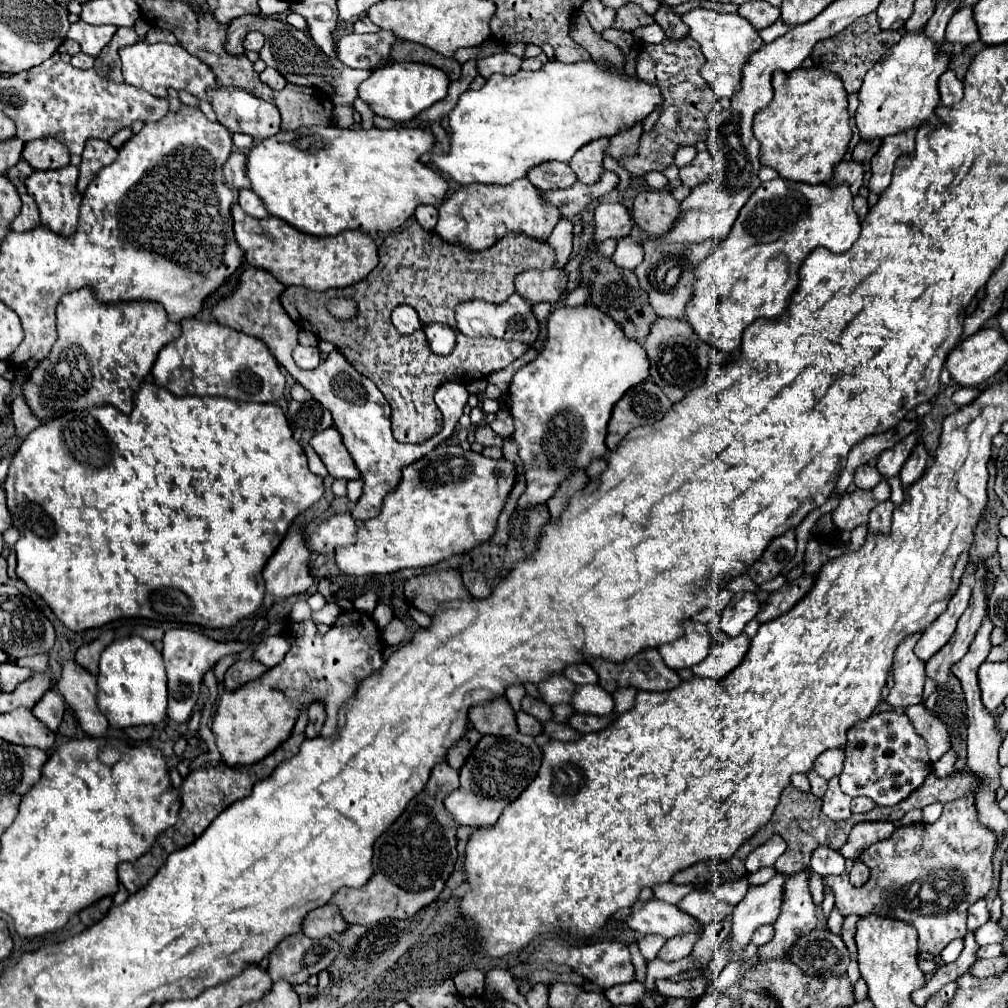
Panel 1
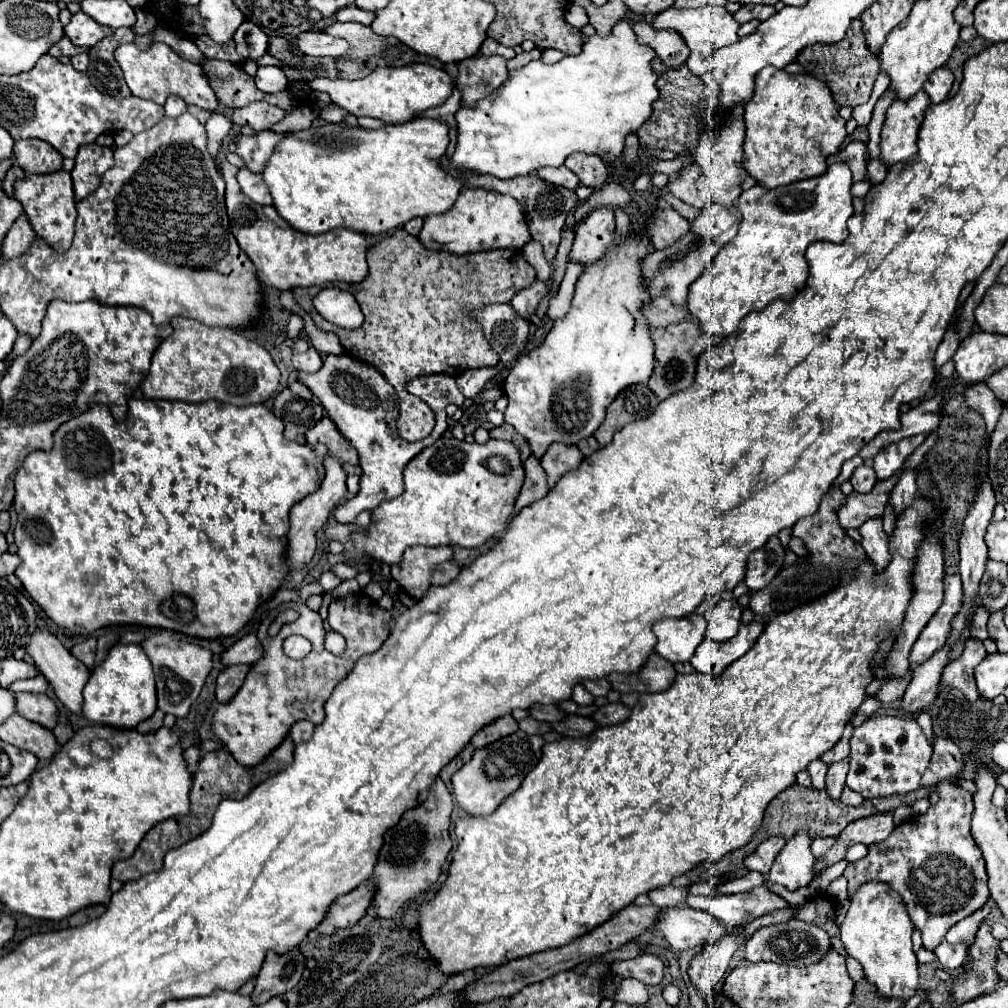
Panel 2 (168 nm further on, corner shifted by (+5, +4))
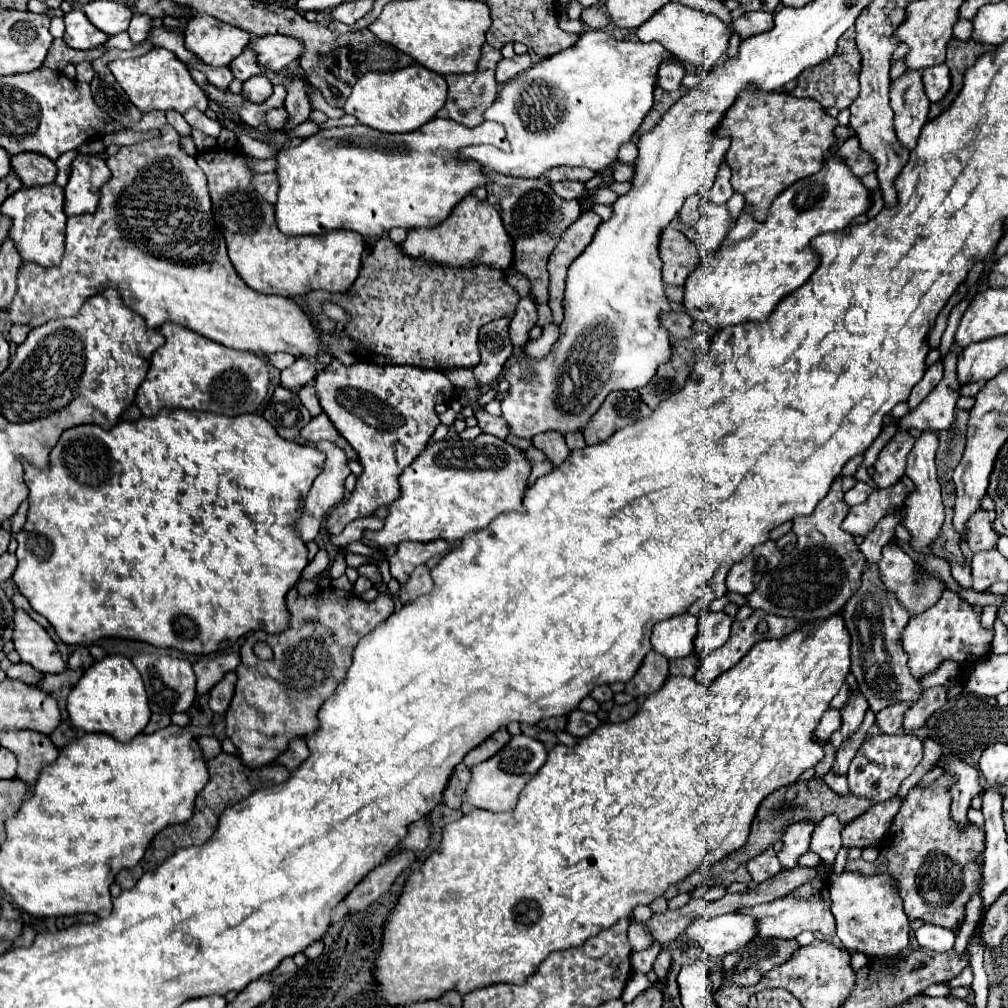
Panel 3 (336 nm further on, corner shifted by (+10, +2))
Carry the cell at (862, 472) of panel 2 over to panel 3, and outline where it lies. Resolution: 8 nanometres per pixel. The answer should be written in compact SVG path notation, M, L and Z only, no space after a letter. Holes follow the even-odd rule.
M858 481L858 483L848 491L848 493L844 493L844 501L846 501L850 507L854 507L854 505L864 503L864 501L868 499L870 493L872 493L872 489L870 489L866 483Z

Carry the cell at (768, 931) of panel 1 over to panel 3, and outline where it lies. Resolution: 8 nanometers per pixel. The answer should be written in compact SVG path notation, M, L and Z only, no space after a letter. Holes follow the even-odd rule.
M754 939L750 945L722 957L722 977L738 987L758 985L762 975L782 965L798 949L796 941Z

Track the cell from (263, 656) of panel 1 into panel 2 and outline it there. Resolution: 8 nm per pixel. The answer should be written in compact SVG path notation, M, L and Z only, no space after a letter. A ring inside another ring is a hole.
M247 635L247 637L241 637L239 641L235 641L221 657L221 661L225 665L237 665L237 663L247 663L247 665L253 665L257 659L261 659L263 655L263 649L257 641L255 635Z

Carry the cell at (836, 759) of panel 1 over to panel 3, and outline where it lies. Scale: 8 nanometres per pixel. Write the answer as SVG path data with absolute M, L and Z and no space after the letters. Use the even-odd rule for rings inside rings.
M850 689L850 695L848 695L848 701L846 705L840 709L840 715L842 715L842 725L840 729L836 729L830 737L832 745L836 745L836 749L840 747L840 743L850 735L854 733L854 729L858 729L858 725L862 723L862 717L864 713L868 711L868 701L866 697L860 693L860 691L852 691Z

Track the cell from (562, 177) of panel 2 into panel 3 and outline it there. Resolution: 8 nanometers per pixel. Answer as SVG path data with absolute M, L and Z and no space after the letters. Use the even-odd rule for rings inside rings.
M562 181L558 185L552 185L552 189L564 199L582 199L586 195L584 183L578 183L578 181Z

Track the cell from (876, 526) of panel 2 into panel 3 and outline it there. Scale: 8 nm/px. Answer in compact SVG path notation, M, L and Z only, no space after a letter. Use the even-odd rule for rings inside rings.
M878 567L870 569L870 573L864 571L862 585L844 605L842 617L852 637L850 669L858 681L860 693L868 699L870 709L878 713L884 707L890 707L894 703L902 703L902 701L916 703L922 695L922 687L920 687L920 681L912 677L906 665L908 657L900 647L900 635L910 617L902 607L898 607L898 601L894 601L894 597L886 593L882 579L878 577Z

